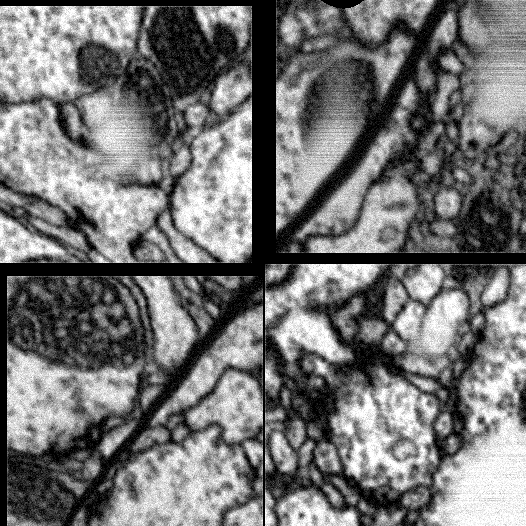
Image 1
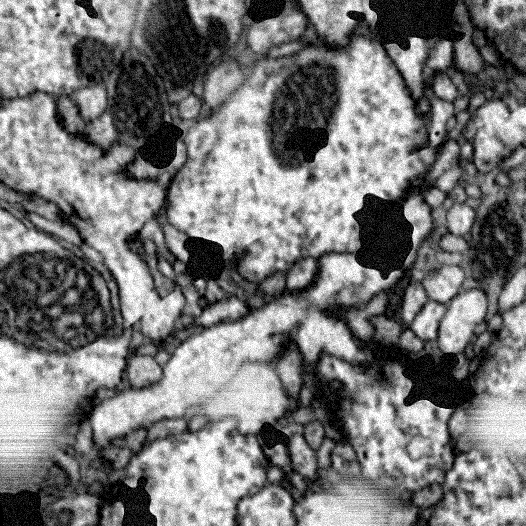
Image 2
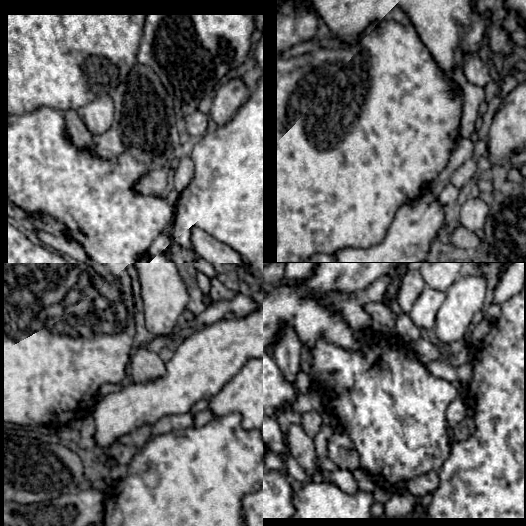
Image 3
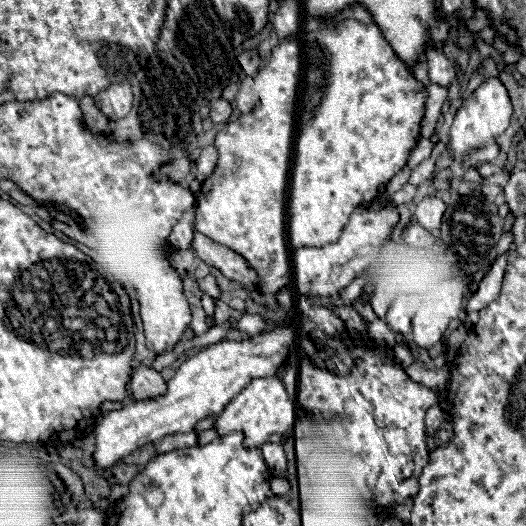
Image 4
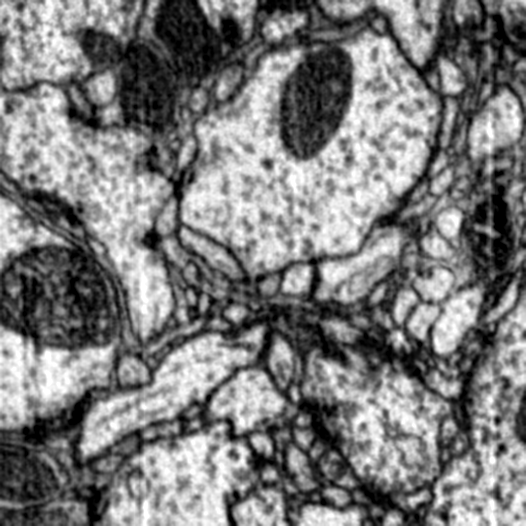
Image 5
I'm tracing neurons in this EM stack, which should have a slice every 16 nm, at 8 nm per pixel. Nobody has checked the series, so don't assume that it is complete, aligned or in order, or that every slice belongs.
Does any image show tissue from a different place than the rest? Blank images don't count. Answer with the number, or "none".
none

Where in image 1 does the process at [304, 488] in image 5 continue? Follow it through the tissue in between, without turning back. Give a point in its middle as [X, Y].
[285, 459]

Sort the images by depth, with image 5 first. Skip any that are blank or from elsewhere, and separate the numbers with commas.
5, 4, 3, 2, 1

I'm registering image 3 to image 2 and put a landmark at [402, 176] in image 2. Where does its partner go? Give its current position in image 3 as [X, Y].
[416, 171]

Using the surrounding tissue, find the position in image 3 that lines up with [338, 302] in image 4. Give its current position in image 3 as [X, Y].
[364, 296]

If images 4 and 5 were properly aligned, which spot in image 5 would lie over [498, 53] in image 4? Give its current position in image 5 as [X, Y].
[508, 63]

